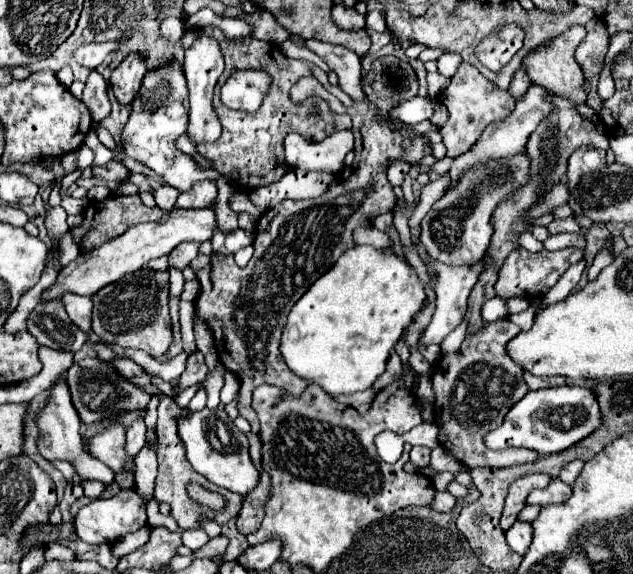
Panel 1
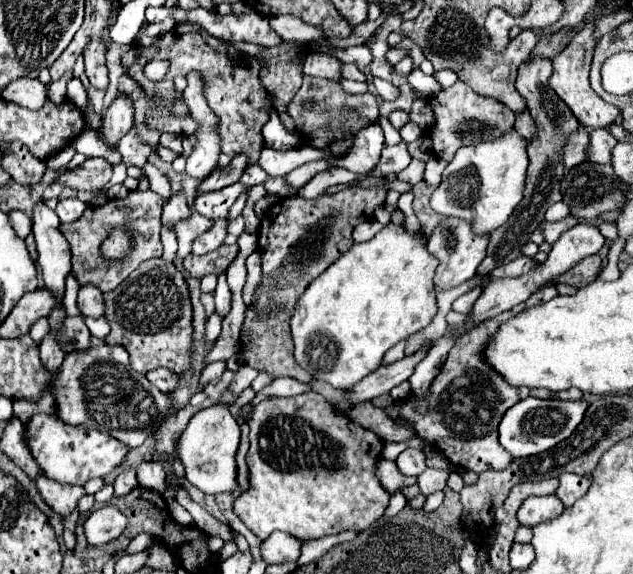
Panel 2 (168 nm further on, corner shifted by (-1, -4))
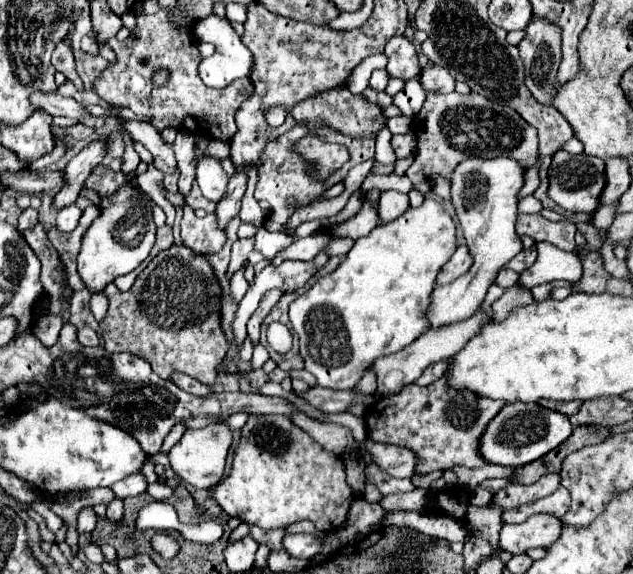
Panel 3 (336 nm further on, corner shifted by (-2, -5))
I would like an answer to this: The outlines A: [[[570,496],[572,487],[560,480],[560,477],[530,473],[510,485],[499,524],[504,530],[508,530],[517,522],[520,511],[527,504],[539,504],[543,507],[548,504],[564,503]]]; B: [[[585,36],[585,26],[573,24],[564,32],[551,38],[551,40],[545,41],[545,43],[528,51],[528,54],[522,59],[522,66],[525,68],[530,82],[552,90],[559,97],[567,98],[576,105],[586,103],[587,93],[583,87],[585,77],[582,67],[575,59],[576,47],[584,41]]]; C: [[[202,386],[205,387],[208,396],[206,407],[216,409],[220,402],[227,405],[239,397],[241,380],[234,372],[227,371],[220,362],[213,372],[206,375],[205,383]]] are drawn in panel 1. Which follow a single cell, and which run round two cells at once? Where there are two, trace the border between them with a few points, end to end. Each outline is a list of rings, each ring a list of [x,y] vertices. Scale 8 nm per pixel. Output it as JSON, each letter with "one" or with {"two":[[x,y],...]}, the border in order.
{"A":{"two":[[551,477],[545,487],[534,489],[527,496],[527,503]]},"B":"one","C":{"two":[[227,371],[222,377],[222,385],[218,395],[221,401]]}}

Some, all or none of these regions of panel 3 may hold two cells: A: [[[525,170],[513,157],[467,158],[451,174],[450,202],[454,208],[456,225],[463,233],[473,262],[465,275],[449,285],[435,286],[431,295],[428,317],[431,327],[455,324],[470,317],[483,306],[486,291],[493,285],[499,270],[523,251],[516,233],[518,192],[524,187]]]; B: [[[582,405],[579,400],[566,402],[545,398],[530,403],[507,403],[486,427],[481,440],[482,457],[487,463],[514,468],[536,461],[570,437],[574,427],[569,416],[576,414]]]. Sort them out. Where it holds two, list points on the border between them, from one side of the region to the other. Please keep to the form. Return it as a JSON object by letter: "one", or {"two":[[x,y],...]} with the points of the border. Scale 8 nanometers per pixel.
{"A":"one","B":{"two":[[537,402],[553,410],[569,415]]}}

